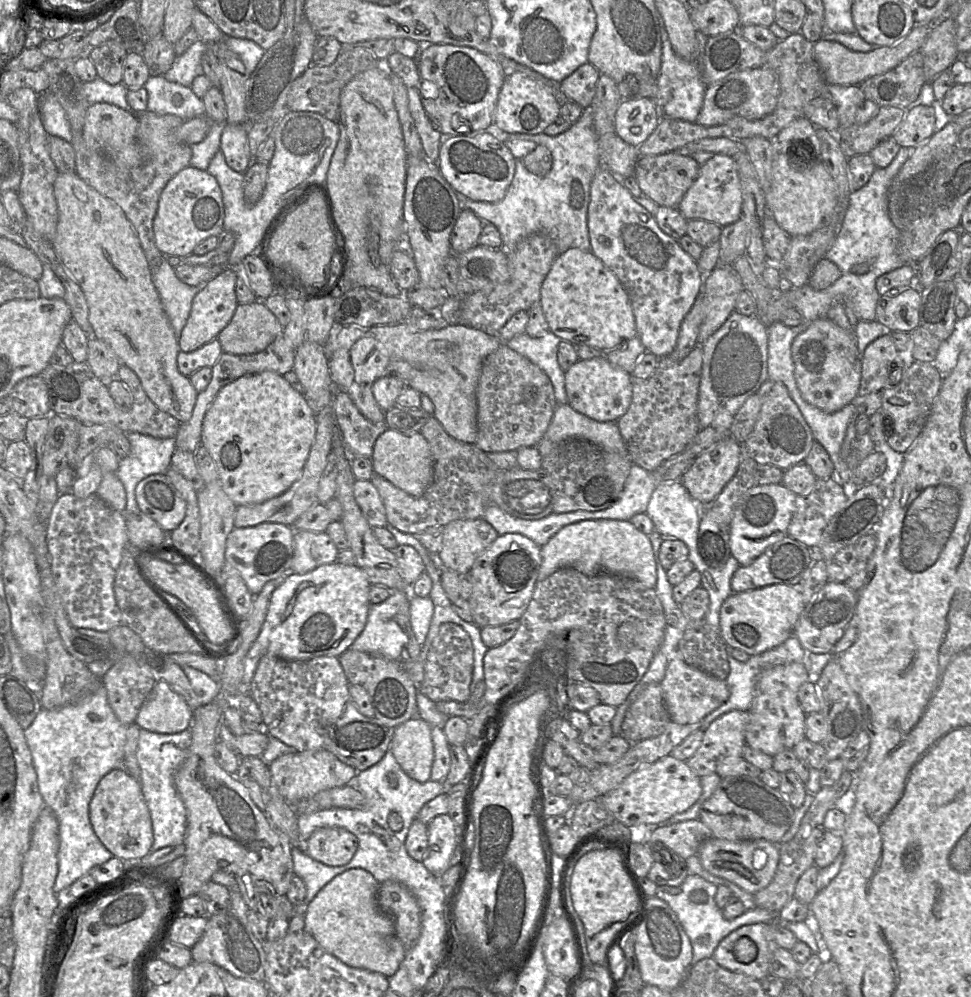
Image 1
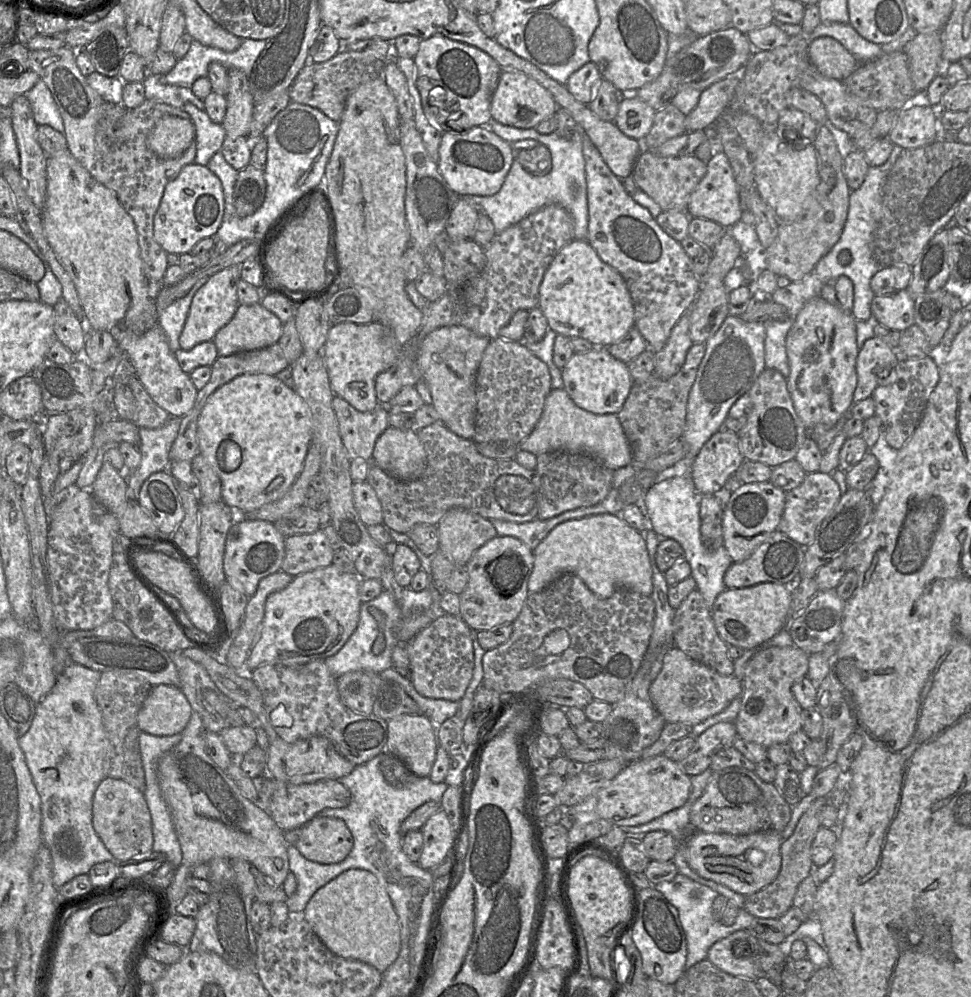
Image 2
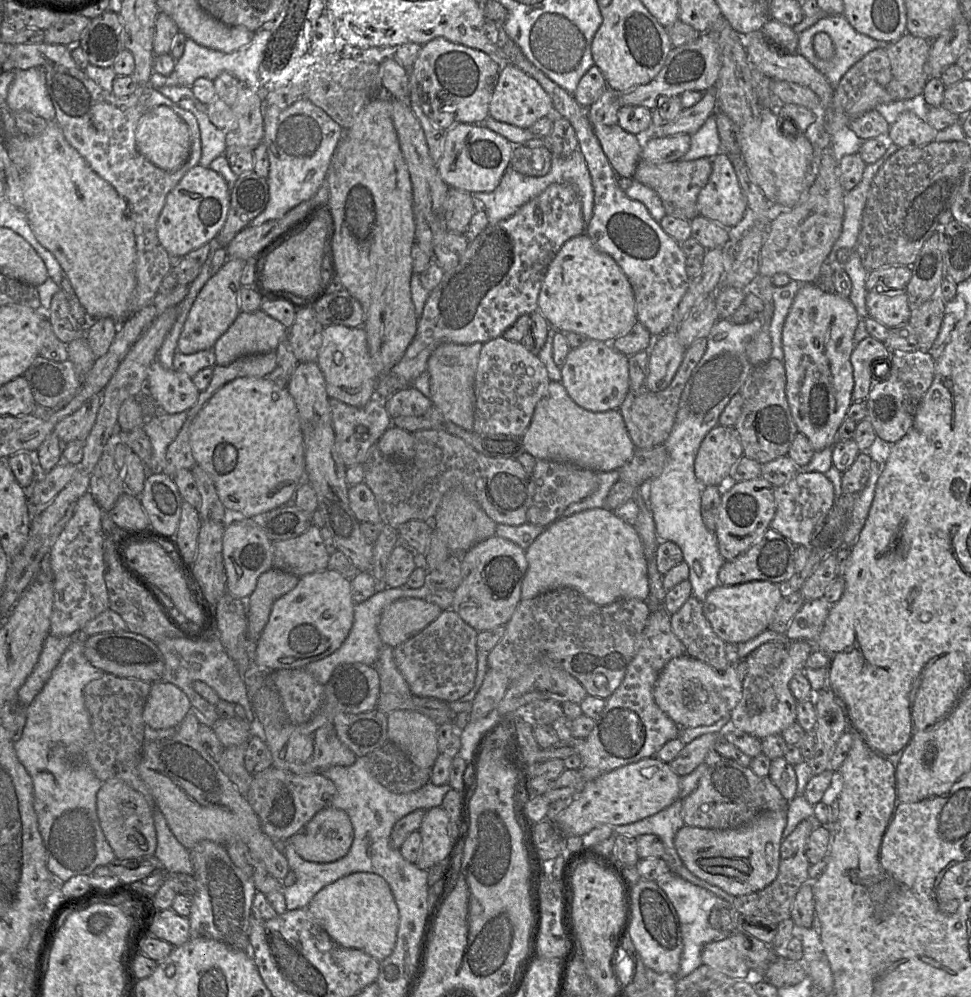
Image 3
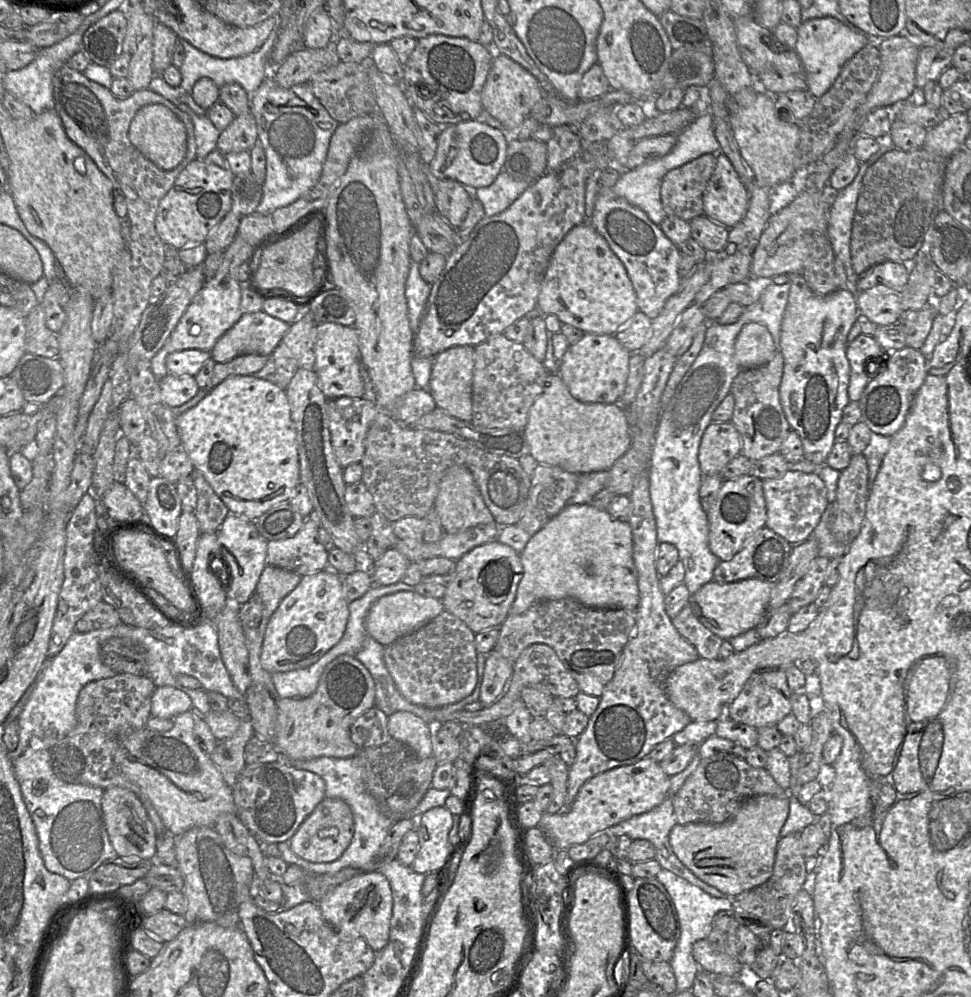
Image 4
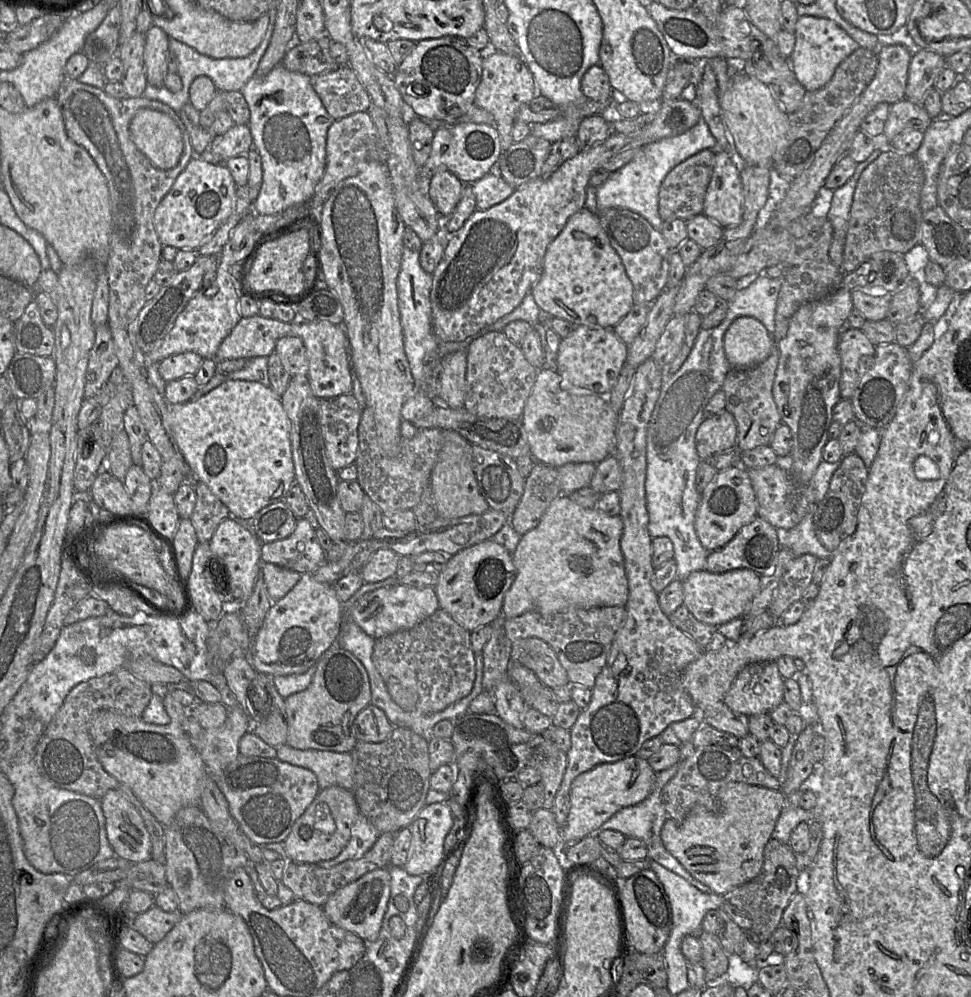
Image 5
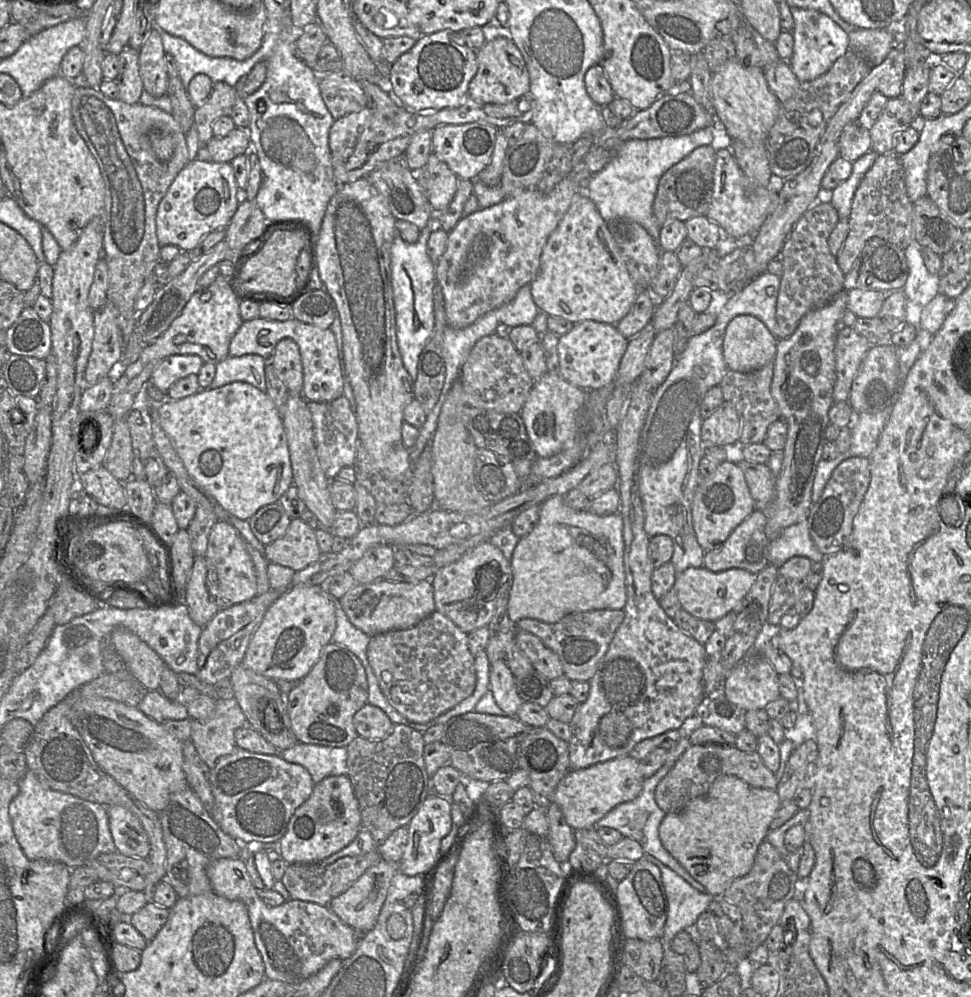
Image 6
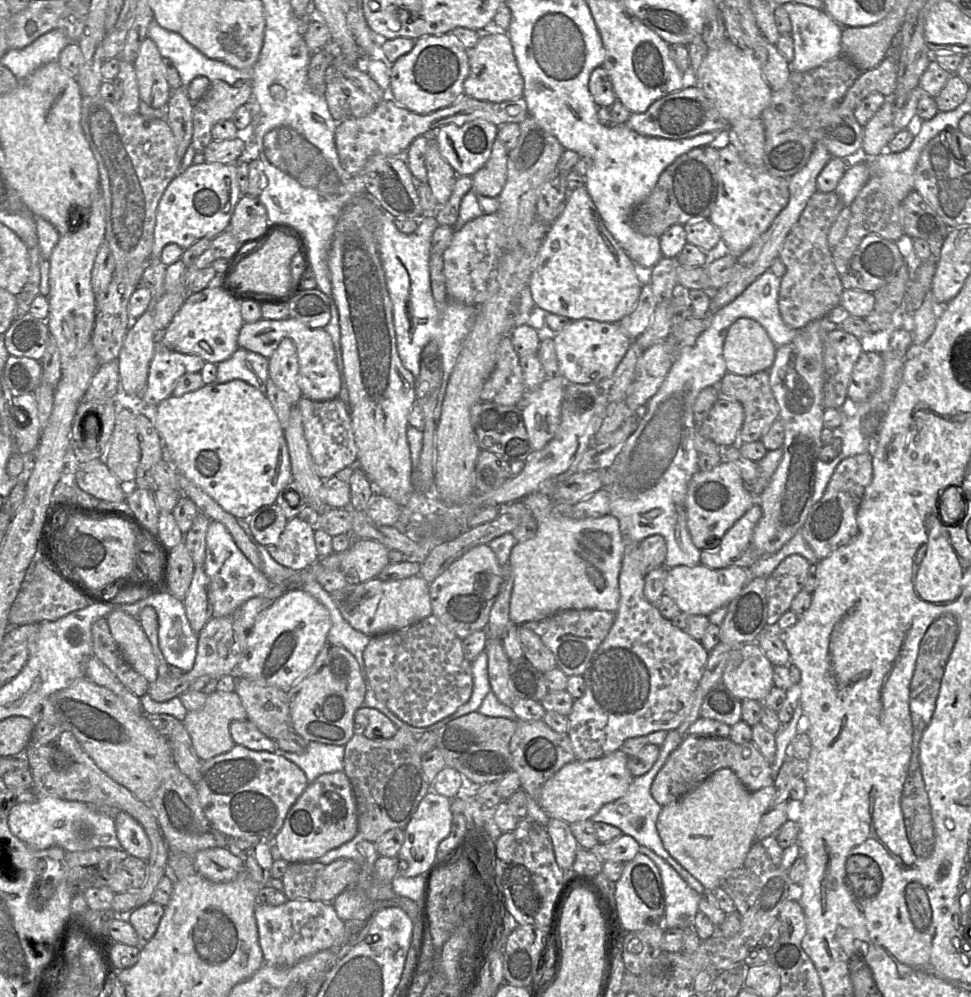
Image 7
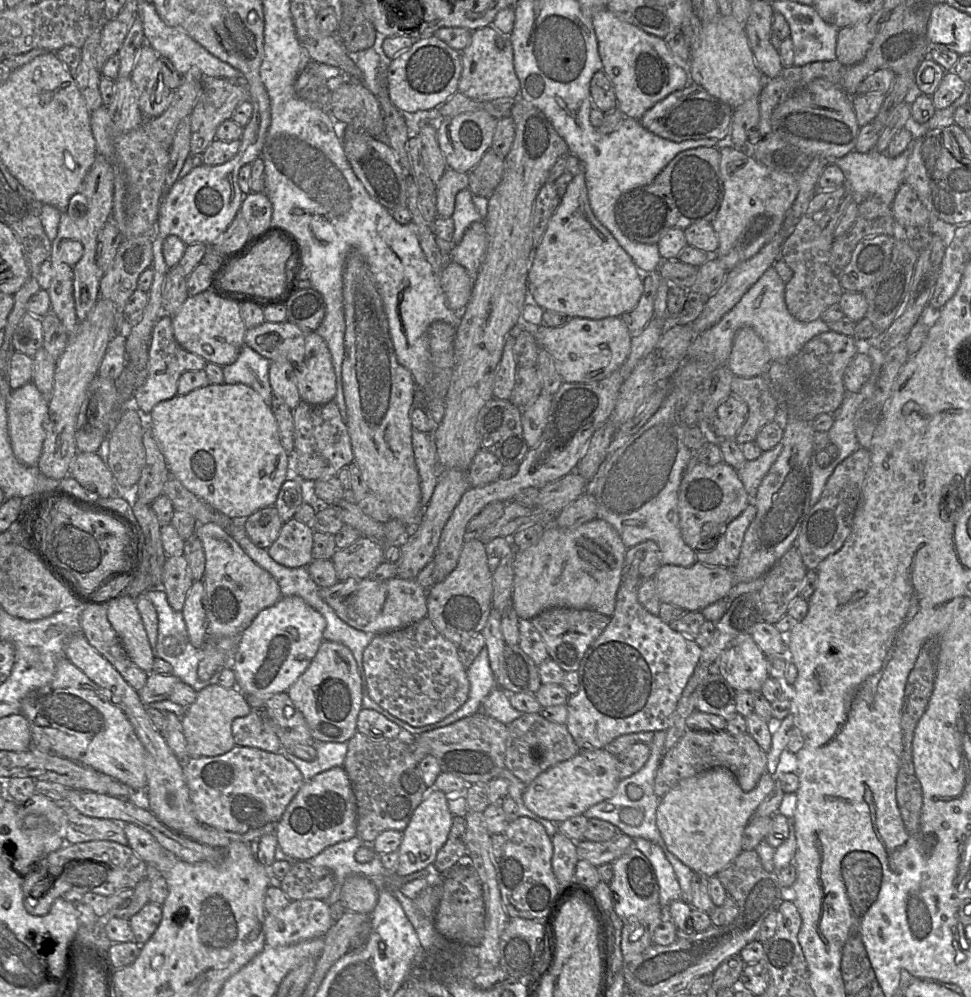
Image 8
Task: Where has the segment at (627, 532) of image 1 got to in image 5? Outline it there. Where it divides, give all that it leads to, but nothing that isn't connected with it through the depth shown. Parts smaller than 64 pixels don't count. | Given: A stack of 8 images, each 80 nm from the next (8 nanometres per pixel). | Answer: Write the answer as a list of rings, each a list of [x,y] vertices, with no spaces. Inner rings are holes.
[[[568,496],[555,498],[539,524],[521,536],[512,554],[516,577],[505,593],[505,618],[526,612],[552,614],[563,608],[622,606],[628,600],[628,580],[621,551],[623,520],[597,508],[584,508]]]

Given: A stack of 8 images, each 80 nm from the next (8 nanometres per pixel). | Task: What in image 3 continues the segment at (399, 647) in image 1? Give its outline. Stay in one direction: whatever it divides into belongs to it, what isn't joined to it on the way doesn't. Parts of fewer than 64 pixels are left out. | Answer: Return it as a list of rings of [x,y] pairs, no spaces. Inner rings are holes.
[[[379,584],[378,591],[374,595],[363,602],[355,604],[353,625],[342,645],[329,656],[316,662],[311,662],[304,666],[303,669],[312,675],[318,683],[325,685],[329,681],[335,668],[340,664],[362,663],[374,666],[378,659],[381,647],[385,645],[378,632],[378,624],[382,612],[395,600],[407,597],[407,595],[404,595],[404,591],[412,591],[412,589],[413,588],[409,588],[406,585],[390,588],[387,587],[386,584]]]

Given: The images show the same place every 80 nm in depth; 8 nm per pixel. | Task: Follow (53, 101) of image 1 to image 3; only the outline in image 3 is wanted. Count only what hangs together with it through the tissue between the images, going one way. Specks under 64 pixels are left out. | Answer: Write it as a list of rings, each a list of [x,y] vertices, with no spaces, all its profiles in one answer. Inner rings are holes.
[[[43,68],[16,70],[6,99],[6,108],[11,112],[28,111],[53,122],[56,110],[49,96]]]

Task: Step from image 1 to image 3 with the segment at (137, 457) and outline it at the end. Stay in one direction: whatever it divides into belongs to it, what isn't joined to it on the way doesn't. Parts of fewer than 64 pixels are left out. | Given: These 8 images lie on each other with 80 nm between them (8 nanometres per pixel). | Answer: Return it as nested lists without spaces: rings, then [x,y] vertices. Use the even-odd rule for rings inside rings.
[[[158,407],[152,418],[146,418],[142,428],[152,444],[152,457],[147,464],[148,473],[163,472],[168,446],[177,437],[188,417],[188,411],[169,414]]]

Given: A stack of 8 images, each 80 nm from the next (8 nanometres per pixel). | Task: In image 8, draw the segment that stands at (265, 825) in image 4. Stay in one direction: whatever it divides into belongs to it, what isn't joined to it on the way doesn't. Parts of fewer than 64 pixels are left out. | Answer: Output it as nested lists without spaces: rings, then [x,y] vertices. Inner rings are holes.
[[[235,745],[229,752],[213,757],[192,757],[181,761],[189,789],[194,816],[202,825],[218,830],[244,834],[268,823],[278,823],[289,803],[304,784],[298,768],[280,753]]]

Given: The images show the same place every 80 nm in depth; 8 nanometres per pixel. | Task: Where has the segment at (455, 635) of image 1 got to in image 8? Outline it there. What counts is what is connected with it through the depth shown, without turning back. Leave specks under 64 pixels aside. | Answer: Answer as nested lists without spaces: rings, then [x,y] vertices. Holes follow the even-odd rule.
[[[425,617],[405,628],[376,634],[363,652],[363,667],[371,699],[413,727],[439,722],[468,699],[467,668],[458,657],[458,646],[446,639]]]

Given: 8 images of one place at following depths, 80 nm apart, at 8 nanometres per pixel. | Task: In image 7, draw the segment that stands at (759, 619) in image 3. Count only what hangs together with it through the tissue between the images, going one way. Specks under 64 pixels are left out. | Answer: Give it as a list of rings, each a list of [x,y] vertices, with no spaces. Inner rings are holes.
[[[702,563],[694,567],[676,566],[668,569],[664,594],[672,598],[682,612],[708,616],[717,608],[728,605],[749,580],[749,568],[740,566],[719,569],[709,568]]]

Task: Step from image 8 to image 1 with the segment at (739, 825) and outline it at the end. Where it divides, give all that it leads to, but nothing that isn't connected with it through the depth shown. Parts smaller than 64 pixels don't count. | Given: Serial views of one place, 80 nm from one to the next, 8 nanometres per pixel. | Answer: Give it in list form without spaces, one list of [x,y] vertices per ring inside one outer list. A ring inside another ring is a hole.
[[[711,837],[700,845],[697,855],[705,870],[755,894],[774,878],[779,861],[779,845],[763,839],[730,841]]]

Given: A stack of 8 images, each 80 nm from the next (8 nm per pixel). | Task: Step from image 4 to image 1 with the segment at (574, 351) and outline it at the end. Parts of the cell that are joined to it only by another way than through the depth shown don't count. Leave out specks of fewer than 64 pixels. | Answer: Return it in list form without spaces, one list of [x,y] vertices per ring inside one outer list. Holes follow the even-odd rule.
[[[604,355],[579,359],[565,371],[568,404],[577,412],[598,422],[617,422],[632,401],[632,375],[612,365]]]

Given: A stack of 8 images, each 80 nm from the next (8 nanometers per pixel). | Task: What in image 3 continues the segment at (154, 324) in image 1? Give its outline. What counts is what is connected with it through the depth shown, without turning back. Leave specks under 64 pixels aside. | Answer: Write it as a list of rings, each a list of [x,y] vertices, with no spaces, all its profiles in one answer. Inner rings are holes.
[[[56,121],[48,122],[46,129],[38,136],[19,134],[14,137],[5,137],[5,147],[23,182],[24,212],[36,239],[56,258],[88,316],[91,318],[110,317],[117,324],[123,324],[132,315],[129,311],[129,299],[136,285],[134,222],[130,217],[127,202],[110,183],[96,174],[77,150],[68,143]],[[157,359],[149,366],[147,387],[160,409],[169,414],[189,410],[197,402],[200,392],[192,377],[163,367]]]

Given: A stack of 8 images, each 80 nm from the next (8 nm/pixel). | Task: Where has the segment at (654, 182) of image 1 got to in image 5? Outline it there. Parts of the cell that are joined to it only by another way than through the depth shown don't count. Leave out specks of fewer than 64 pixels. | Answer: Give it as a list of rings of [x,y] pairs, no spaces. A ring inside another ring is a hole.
[[[705,149],[674,167],[664,178],[659,191],[658,212],[662,221],[682,219],[687,221],[703,214],[705,195],[714,166],[715,149]]]

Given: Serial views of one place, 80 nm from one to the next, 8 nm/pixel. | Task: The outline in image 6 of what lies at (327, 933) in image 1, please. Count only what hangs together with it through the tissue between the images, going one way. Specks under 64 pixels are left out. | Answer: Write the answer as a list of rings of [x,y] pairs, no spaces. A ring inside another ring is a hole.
[[[382,859],[378,864],[368,868],[345,892],[333,898],[329,904],[330,909],[359,935],[365,935],[376,925],[391,880],[397,871],[398,864]]]

